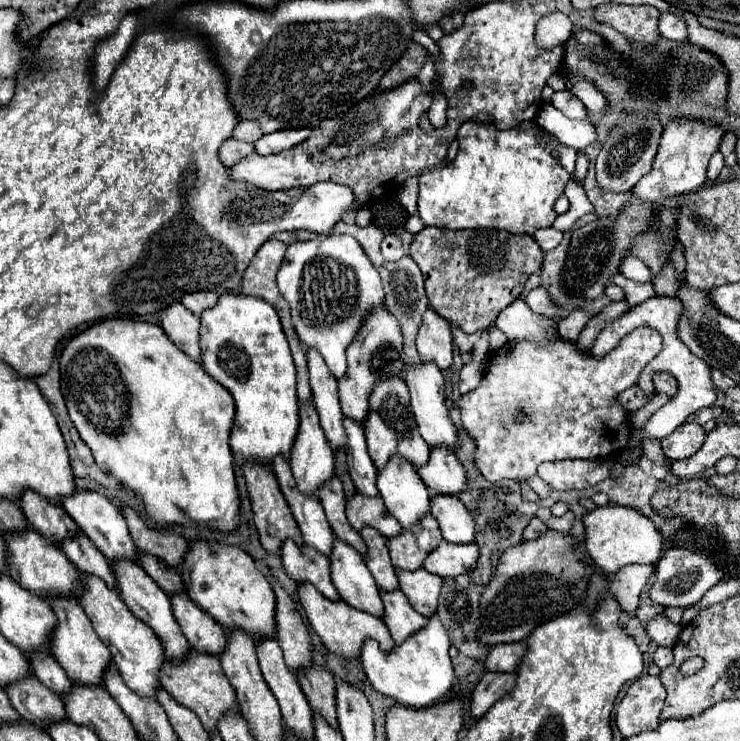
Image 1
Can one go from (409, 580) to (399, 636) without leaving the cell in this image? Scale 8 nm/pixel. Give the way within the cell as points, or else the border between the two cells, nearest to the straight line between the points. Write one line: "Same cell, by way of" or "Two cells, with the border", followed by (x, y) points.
Two cells, with the border (400, 590), (407, 596), (408, 602), (411, 603), (413, 609), (428, 618)

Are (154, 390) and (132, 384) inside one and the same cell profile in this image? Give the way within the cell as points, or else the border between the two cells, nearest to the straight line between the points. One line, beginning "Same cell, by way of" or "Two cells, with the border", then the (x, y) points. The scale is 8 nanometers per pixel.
Same cell, by way of (143, 388)

